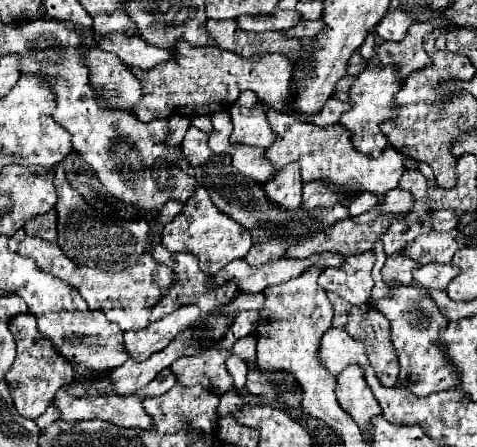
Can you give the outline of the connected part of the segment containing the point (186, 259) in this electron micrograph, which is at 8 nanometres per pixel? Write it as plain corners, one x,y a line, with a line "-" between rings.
155,245
153,247
153,259
161,265
169,265
173,271
175,271
175,281
171,285
171,289
167,289
167,293
159,299
159,303
153,307
153,313
151,313
151,321
157,321
161,319
163,315
175,311
177,307
181,305
187,305
187,303
195,303
199,305
199,309
203,313
209,313
221,305
227,305
235,293
237,293
237,287
235,287
235,281
231,283
223,283
223,285
217,285
215,279
211,275
205,275
201,269
199,269
199,259
197,255
191,255
191,253
169,253
163,245

